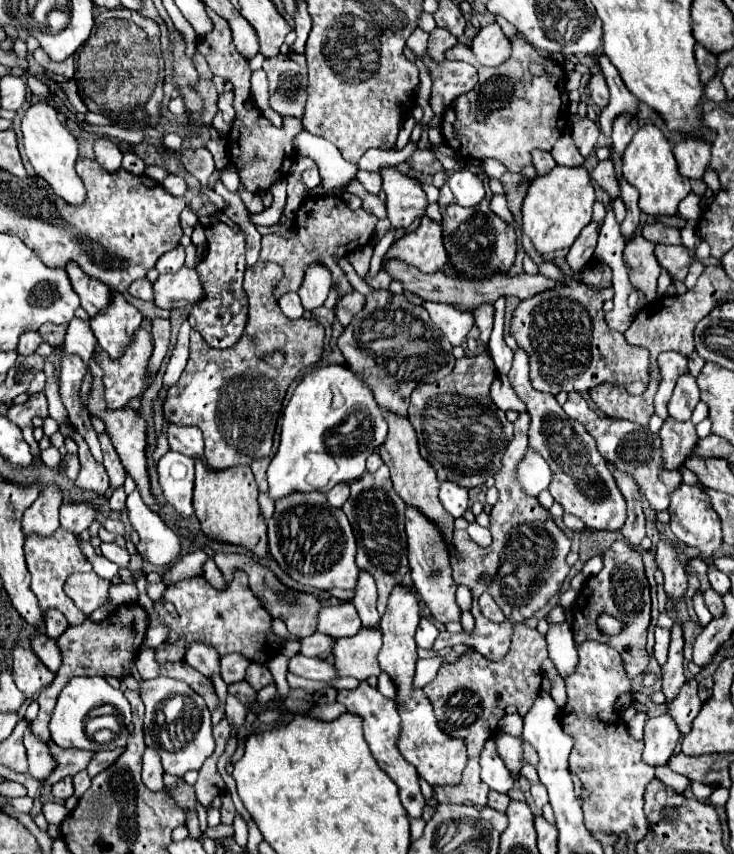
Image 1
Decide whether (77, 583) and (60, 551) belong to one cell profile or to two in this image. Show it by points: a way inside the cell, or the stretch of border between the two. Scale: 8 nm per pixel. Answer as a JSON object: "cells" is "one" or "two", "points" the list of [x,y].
{"cells":"two","points":[[89,616],[85,615],[64,592],[64,584],[69,575],[78,572],[91,572],[92,570]]}

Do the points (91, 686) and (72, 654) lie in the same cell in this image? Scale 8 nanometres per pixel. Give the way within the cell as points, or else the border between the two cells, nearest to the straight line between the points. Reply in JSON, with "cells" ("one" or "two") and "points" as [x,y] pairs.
{"cells":"two","points":[[50,738],[48,724],[63,687],[66,687],[67,683],[75,677],[105,676]]}

